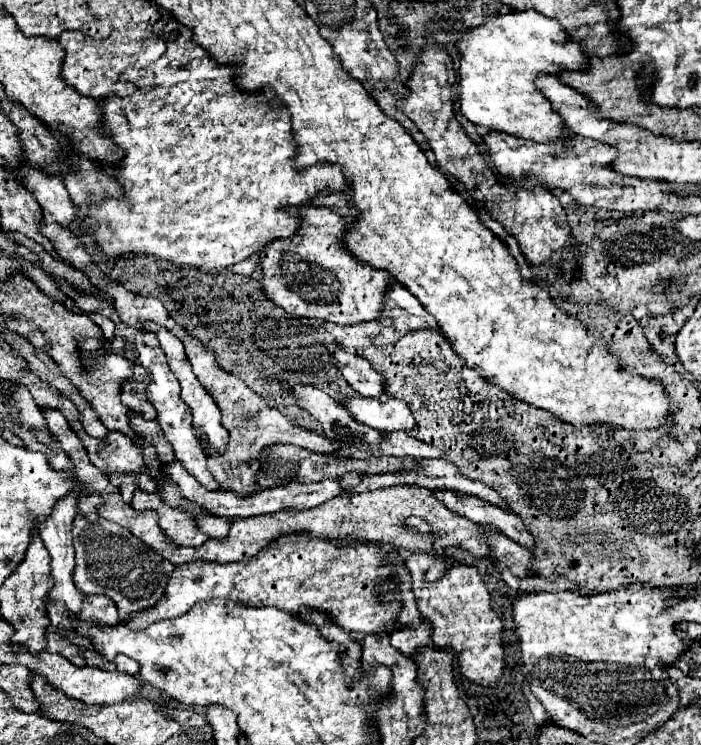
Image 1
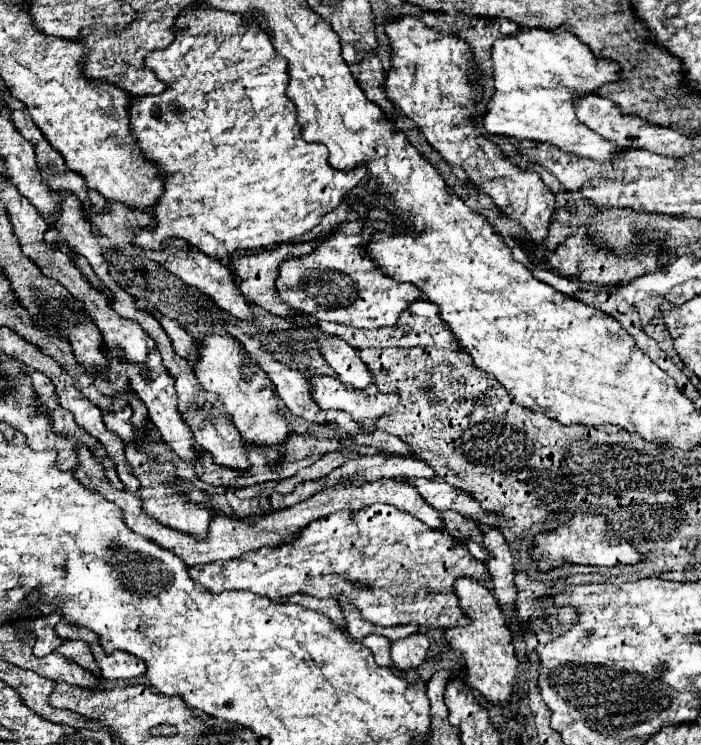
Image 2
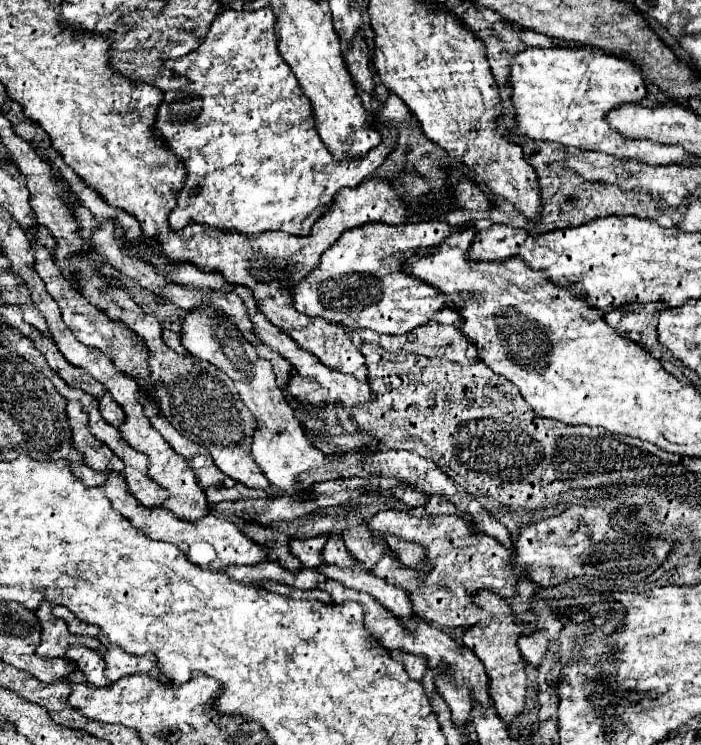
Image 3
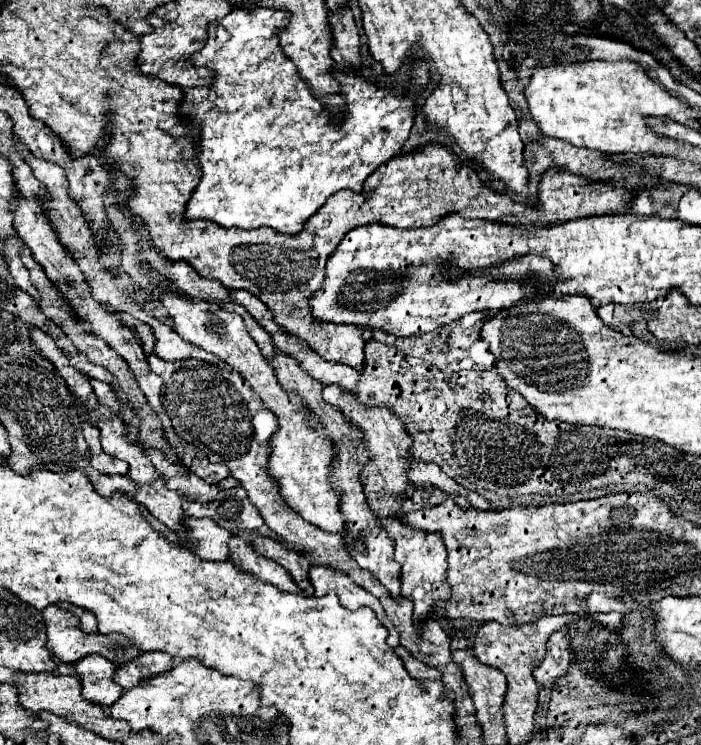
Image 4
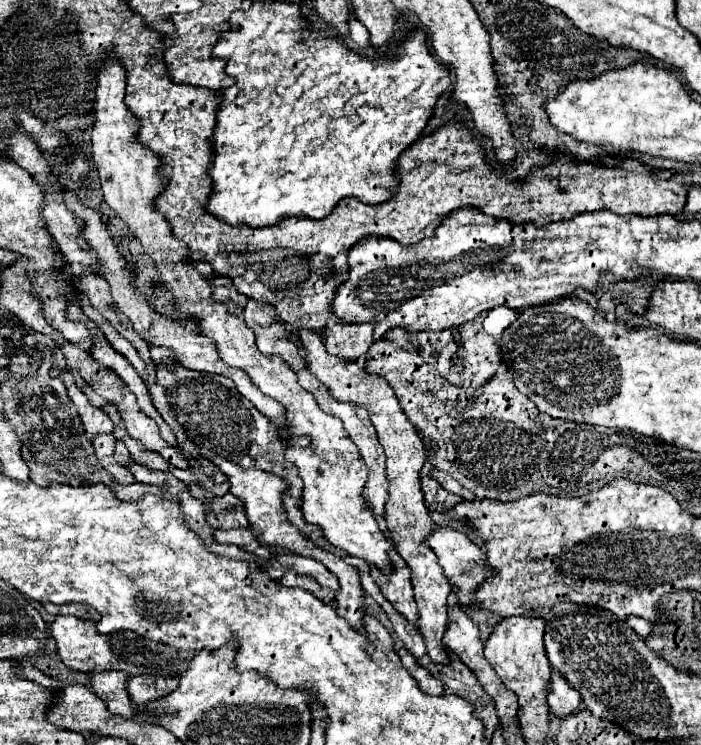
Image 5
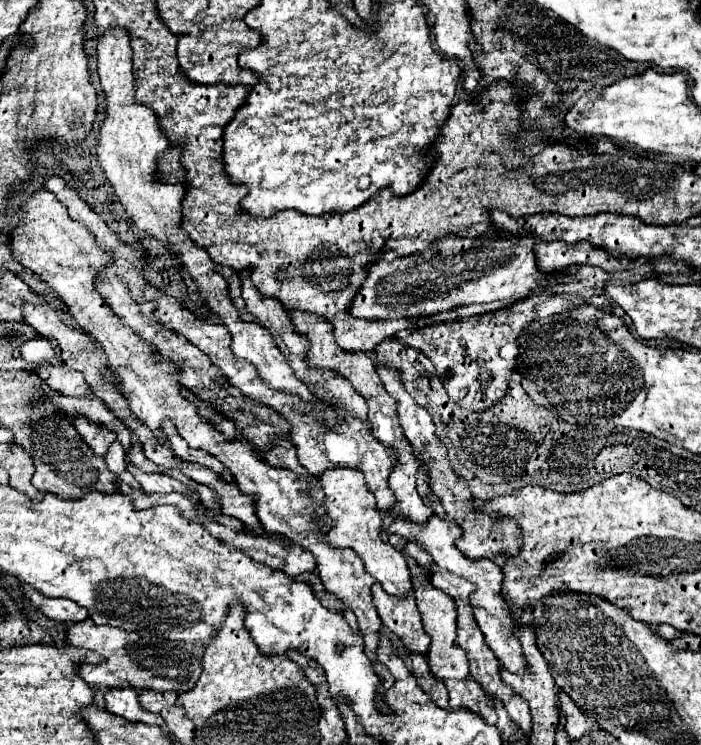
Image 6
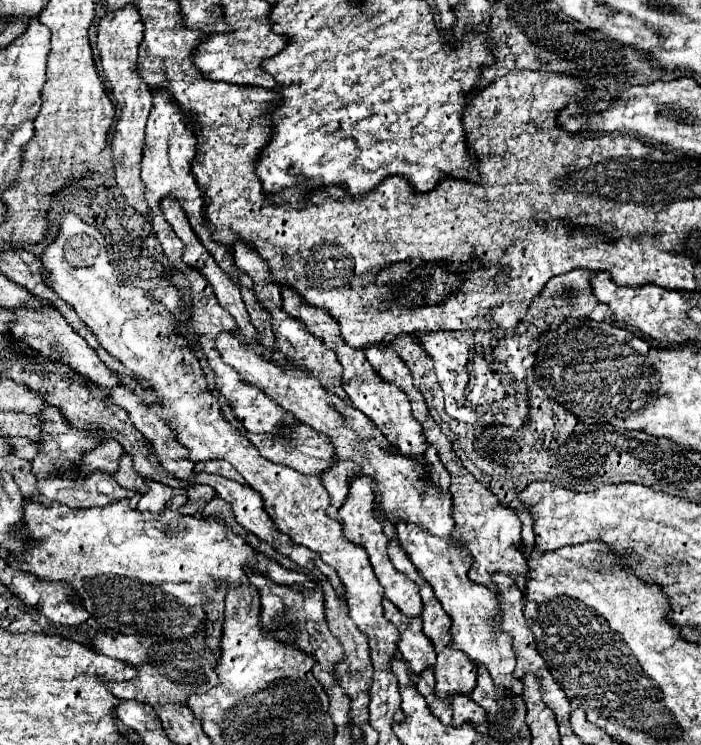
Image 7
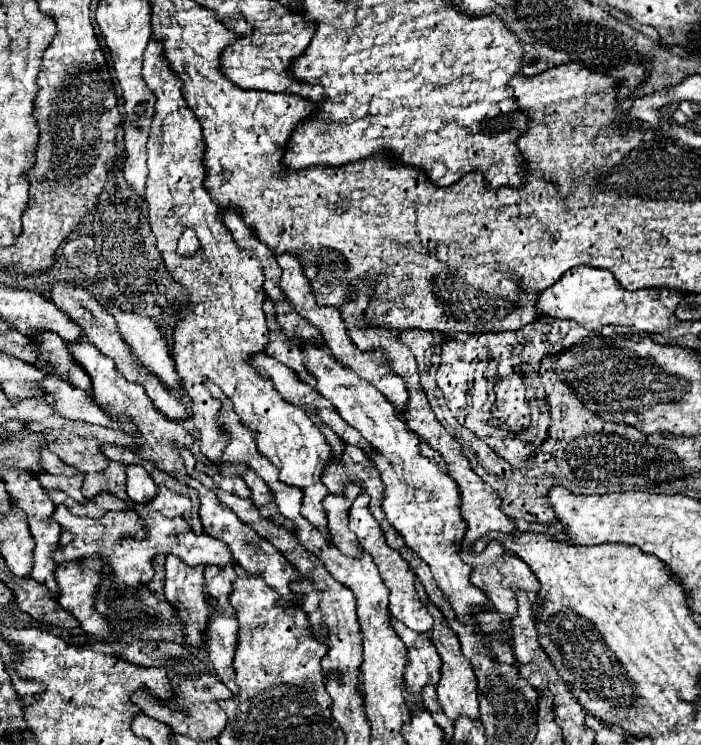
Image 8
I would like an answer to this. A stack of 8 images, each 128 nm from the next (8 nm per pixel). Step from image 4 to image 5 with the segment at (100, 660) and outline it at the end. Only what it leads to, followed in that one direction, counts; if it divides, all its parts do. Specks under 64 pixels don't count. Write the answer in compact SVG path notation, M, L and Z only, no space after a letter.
M96 672L96 676L90 676L90 688L106 702L106 708L112 714L132 718L134 708L126 692L126 678L124 672Z

